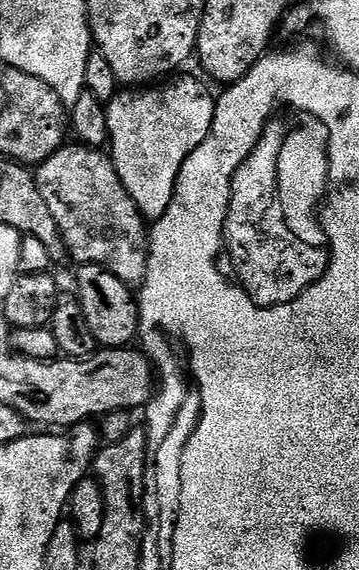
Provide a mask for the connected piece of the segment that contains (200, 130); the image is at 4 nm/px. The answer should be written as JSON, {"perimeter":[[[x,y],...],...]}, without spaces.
{"perimeter":[[[190,75],[184,76],[183,79],[173,79],[159,82],[157,85],[119,90],[118,94],[109,100],[106,108],[110,130],[109,154],[128,195],[139,207],[139,213],[146,221],[156,221],[164,217],[168,205],[172,205],[172,193],[176,189],[176,181],[180,177],[184,161],[188,161],[188,157],[201,145],[204,137],[208,137],[214,120],[216,99],[213,94],[210,96],[209,89]]]}

